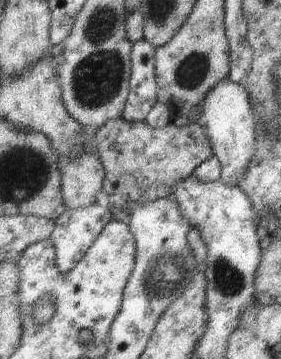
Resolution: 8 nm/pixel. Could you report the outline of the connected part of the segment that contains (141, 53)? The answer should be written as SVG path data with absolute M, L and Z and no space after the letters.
M145 38L134 43L129 100L123 114L130 122L145 122L158 102L156 53L157 48Z

